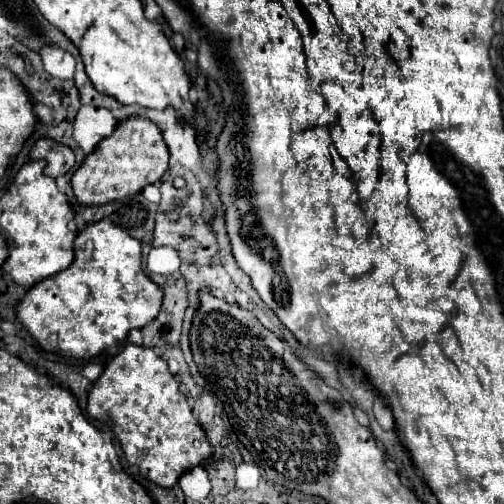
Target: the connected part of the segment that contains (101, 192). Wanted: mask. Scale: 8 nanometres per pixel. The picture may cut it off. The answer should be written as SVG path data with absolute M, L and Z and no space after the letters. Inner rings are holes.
M133 116L117 124L115 132L93 150L71 178L73 192L83 206L99 206L141 192L163 178L169 166L169 150L163 134L149 118Z

